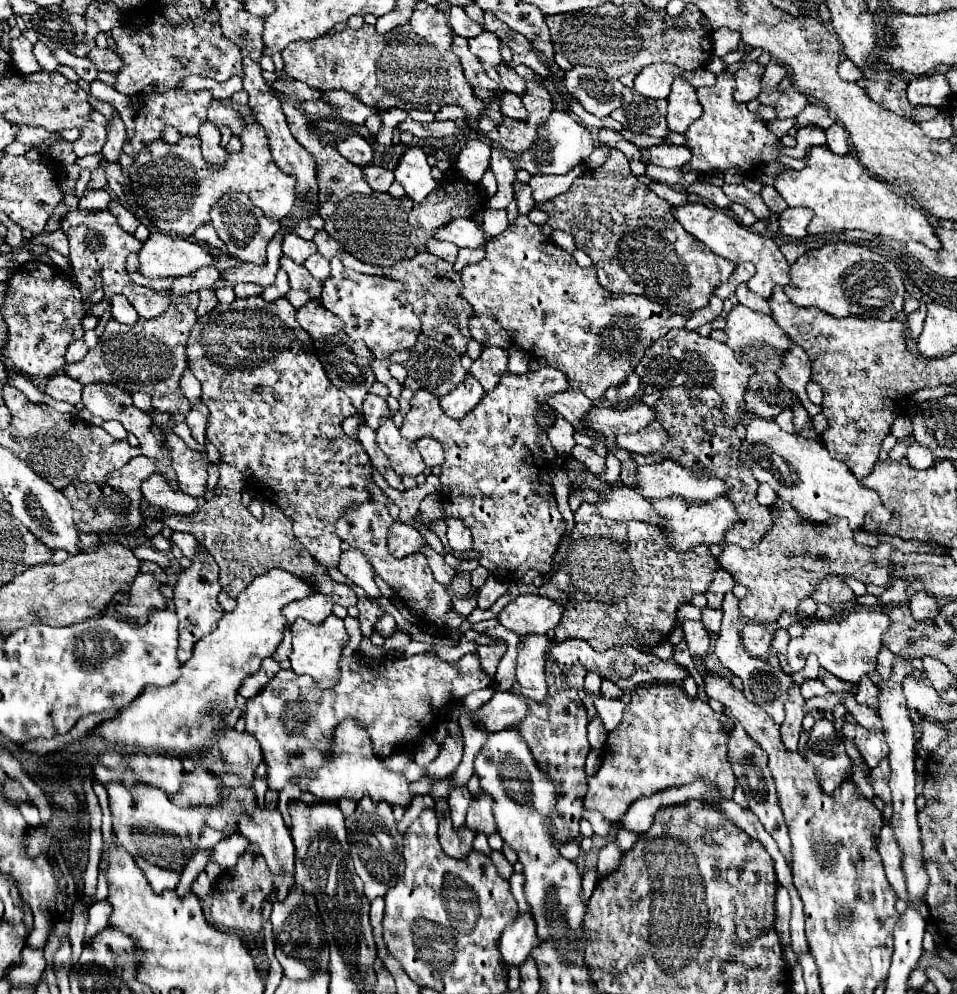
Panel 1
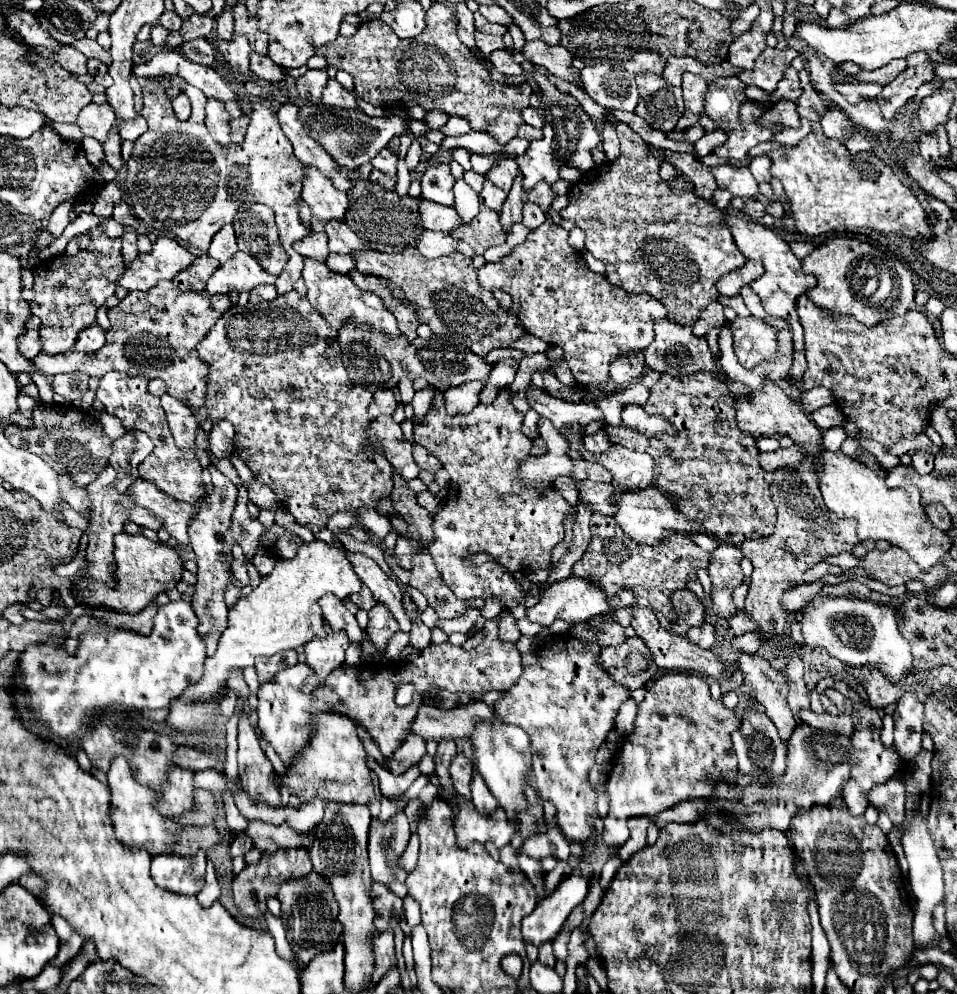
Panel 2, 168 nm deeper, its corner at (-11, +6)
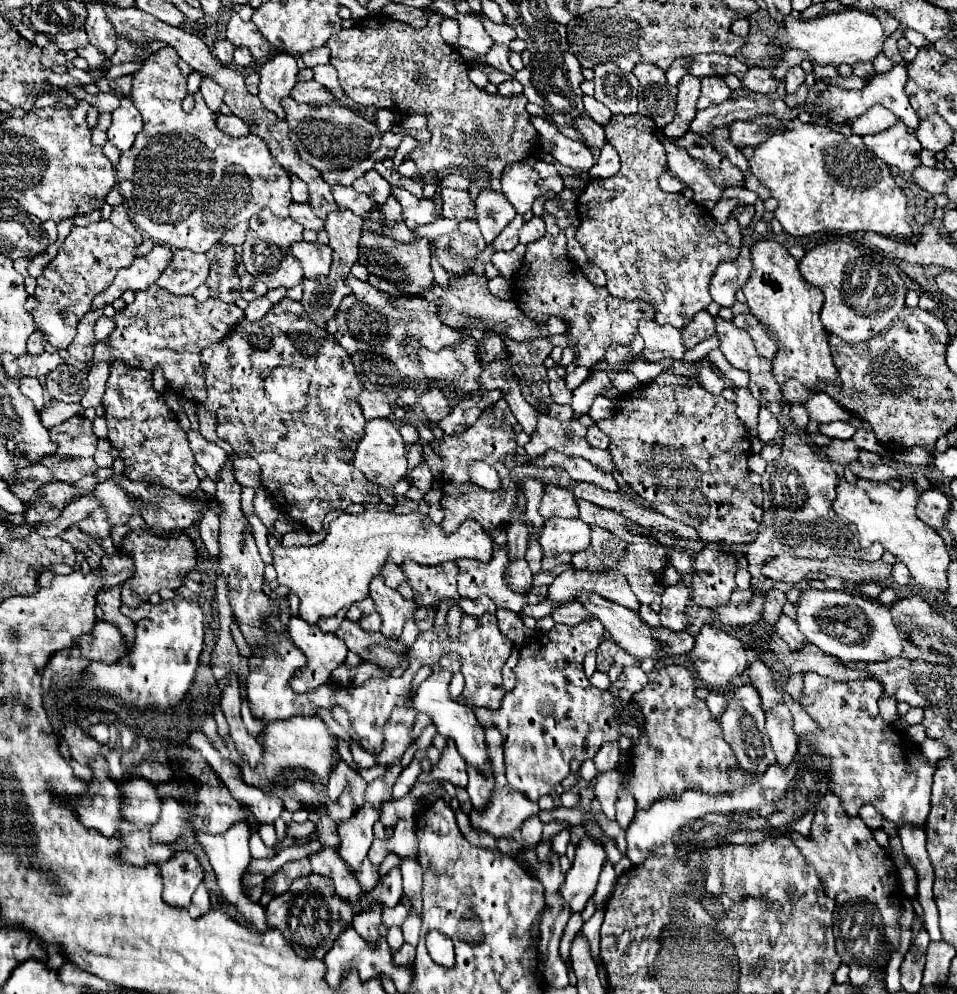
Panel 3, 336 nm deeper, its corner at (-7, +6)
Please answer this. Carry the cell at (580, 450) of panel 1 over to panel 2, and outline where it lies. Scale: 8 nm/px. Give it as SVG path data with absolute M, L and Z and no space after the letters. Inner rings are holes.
M596 432L594 436L584 436L584 448L588 452L592 452L594 456L602 456L604 452L608 452L610 446L612 446L612 442L606 438L604 432Z

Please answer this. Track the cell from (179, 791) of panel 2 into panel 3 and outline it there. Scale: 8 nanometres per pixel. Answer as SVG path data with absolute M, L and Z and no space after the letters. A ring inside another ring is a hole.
M124 780L120 782L122 818L136 824L154 824L160 814L162 800L156 794L156 786L146 780Z

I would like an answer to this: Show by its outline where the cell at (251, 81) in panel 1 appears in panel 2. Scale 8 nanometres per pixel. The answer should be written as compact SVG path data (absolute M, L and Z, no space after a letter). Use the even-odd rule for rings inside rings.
M306 166L302 178L302 200L312 208L312 230L322 232L328 220L344 220L348 194L334 188L320 170Z

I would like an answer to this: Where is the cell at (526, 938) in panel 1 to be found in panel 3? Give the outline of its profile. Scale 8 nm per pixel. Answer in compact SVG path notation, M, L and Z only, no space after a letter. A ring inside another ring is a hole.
M584 836L576 848L576 858L566 874L566 882L560 888L564 900L572 900L572 912L582 912L584 904L592 898L604 864L604 842L592 836Z

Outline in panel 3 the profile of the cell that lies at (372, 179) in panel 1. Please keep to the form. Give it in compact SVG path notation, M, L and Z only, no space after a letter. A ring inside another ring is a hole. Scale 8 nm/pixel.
M370 170L364 176L360 176L354 182L354 188L356 188L356 192L372 196L378 204L384 204L390 196L390 184L376 170Z

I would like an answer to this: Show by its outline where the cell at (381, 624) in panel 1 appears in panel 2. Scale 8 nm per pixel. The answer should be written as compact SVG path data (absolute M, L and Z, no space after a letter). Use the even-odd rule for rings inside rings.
M380 602L372 610L368 610L368 616L370 616L370 622L368 622L366 632L370 640L376 644L376 648L384 652L390 636L398 632L400 626L396 624L396 618L392 616L392 612L388 612L388 608L384 608L384 604Z

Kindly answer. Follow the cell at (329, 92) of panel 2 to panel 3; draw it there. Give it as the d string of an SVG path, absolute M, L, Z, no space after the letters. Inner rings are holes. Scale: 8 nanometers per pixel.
M308 80L308 82L298 82L290 96L294 96L296 102L308 102L308 104L330 104L334 102L334 96L326 90L326 86L318 84L316 80Z

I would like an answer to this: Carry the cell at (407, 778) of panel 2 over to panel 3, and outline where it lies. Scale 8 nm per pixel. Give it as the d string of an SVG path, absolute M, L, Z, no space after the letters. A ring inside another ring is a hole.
M448 738L446 748L442 750L440 762L432 766L430 772L421 772L418 782L434 782L434 780L446 780L452 782L454 786L466 786L468 784L468 774L466 774L466 762L456 750L456 744L452 738Z

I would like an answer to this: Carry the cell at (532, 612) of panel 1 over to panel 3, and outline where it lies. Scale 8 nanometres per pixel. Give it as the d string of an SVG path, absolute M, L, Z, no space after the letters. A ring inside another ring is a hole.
M570 568L556 576L556 580L548 588L548 598L552 602L568 604L576 600L582 592L594 592L606 600L618 602L632 610L638 610L641 606L620 572L592 572L576 568Z

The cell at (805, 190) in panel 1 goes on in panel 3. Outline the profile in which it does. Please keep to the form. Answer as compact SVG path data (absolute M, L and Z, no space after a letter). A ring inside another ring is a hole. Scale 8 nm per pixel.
M790 120L790 122L784 122L784 128L782 130L771 129L774 134L760 146L754 148L754 156L748 160L750 162L750 172L758 178L758 182L762 186L766 186L770 190L770 198L778 200L778 208L772 212L774 218L782 224L782 228L792 234L792 236L810 236L814 232L866 232L866 230L872 230L872 232L878 232L882 236L898 236L901 238L910 237L912 235L912 229L907 221L907 198L904 196L904 192L896 186L892 174L890 174L890 168L886 162L882 162L874 152L870 152L866 148L866 144L862 142L860 136L852 134L852 136L844 136L828 126L818 126L818 124L804 124L800 120Z

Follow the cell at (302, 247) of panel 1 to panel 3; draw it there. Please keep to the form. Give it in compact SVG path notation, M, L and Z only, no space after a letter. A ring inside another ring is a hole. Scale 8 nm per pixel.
M302 240L302 242L292 244L292 252L302 262L306 278L316 278L320 274L326 276L330 272L332 250L328 246L324 246L324 244L310 244L310 242Z

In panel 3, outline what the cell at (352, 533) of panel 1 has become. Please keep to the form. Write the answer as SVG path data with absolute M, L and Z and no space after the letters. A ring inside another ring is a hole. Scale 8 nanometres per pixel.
M406 562L402 566L408 584L416 592L414 602L420 606L432 606L434 602L442 602L444 598L458 598L456 592L456 562L440 564L440 566L420 566L416 562Z

